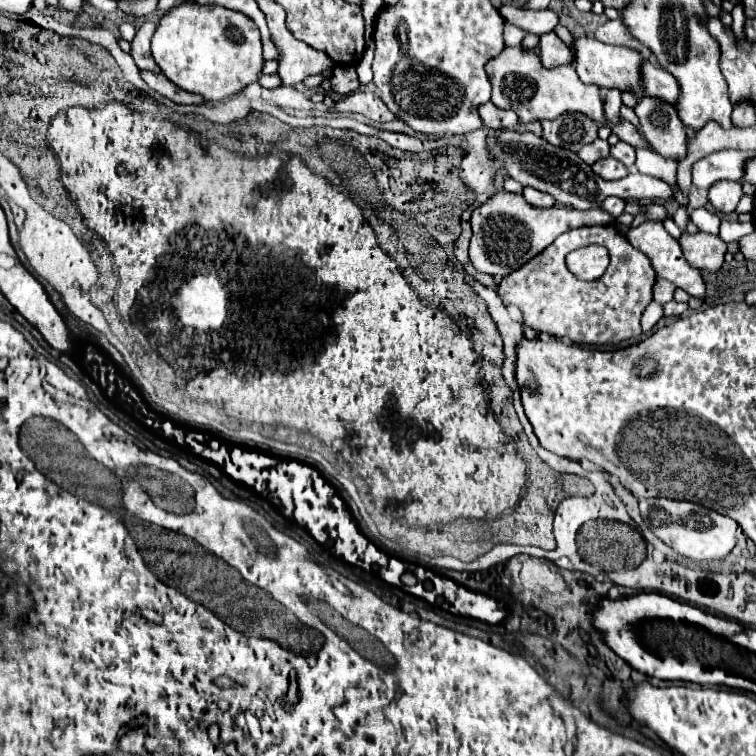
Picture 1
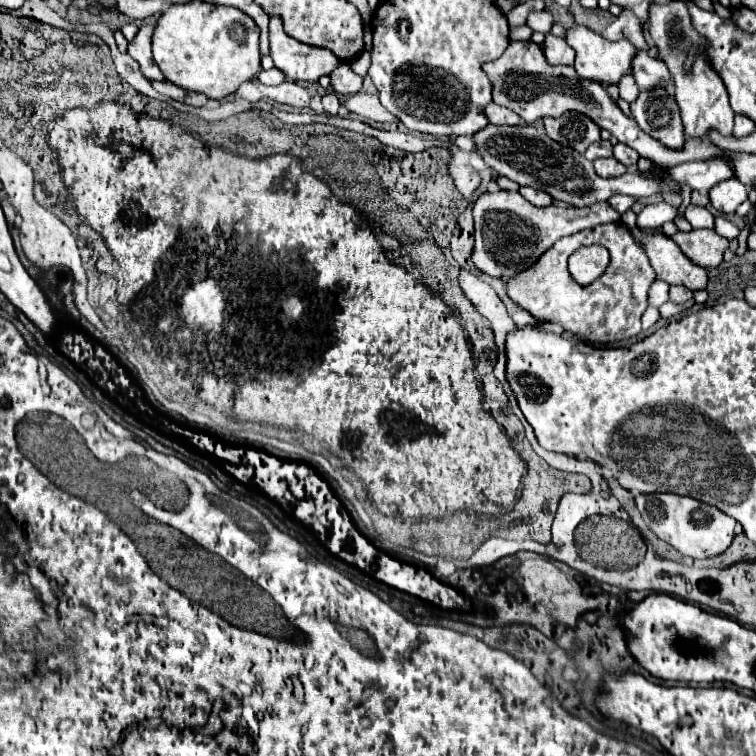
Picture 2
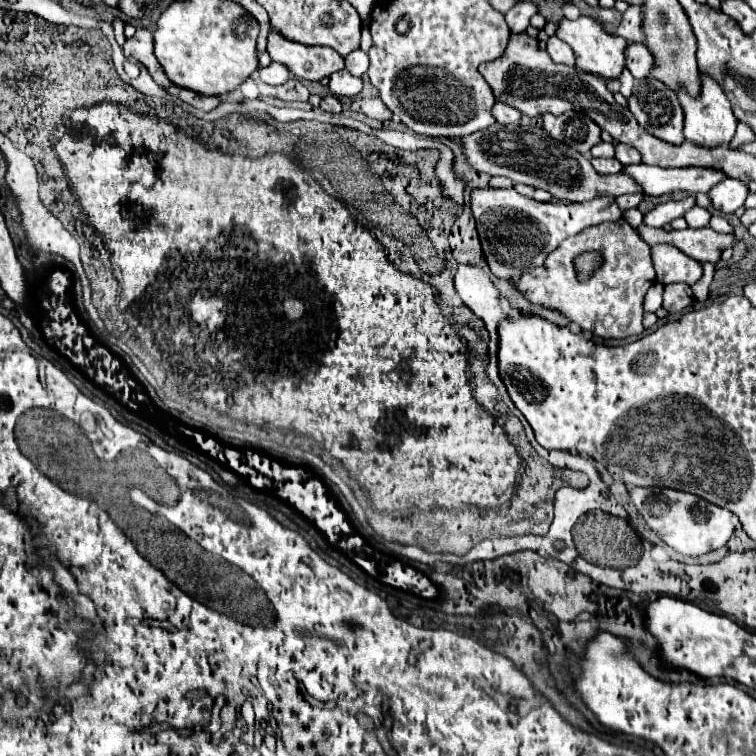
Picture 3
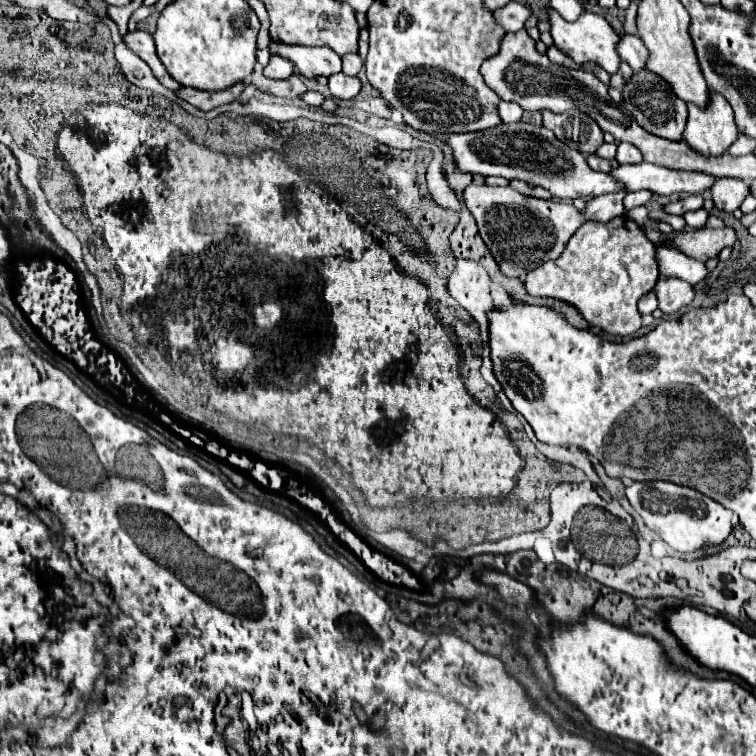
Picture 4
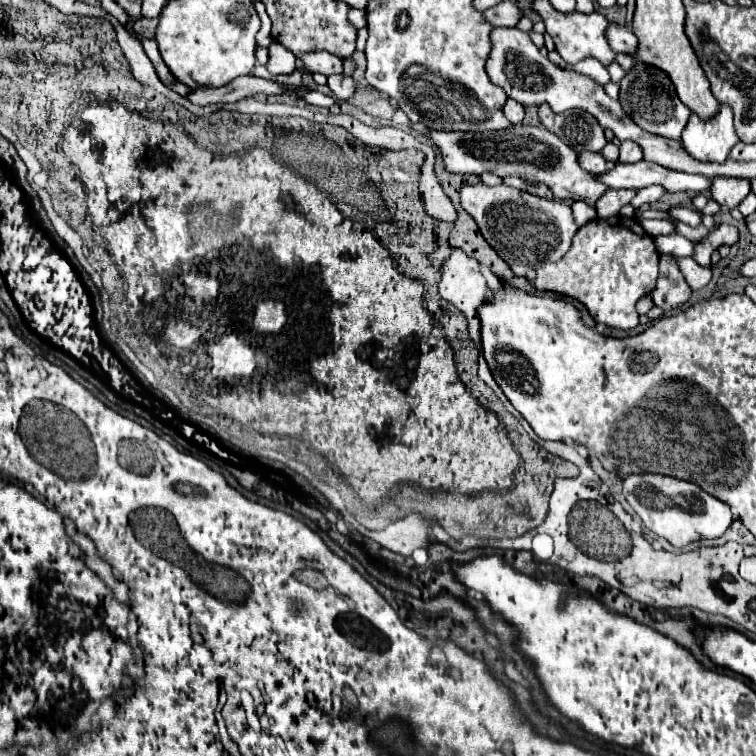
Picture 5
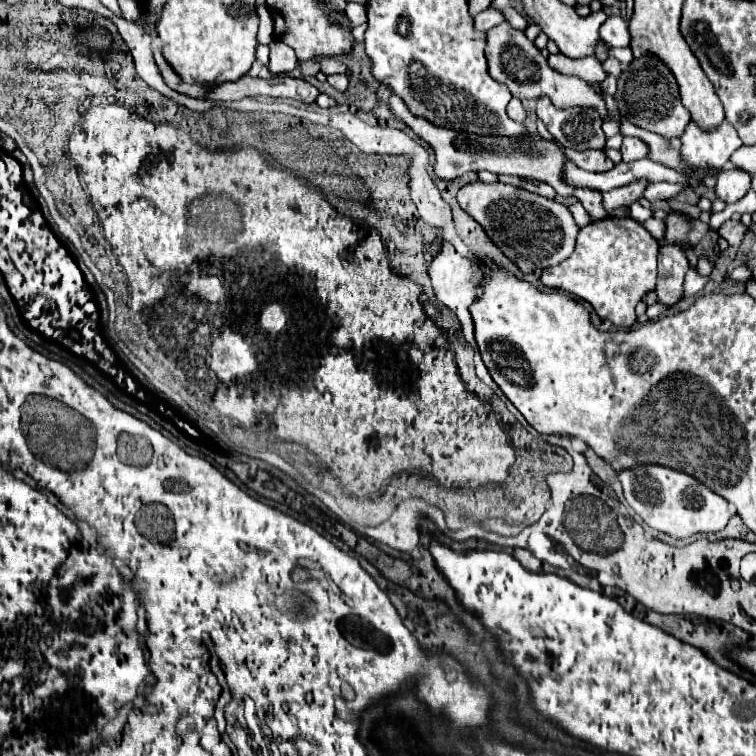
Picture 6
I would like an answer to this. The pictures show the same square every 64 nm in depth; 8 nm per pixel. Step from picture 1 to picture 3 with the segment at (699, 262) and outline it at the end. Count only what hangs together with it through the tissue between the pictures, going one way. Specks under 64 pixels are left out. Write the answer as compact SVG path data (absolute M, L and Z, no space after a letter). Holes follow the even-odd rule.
M638 226L640 236L650 244L672 244L678 250L686 252L686 256L698 260L698 262L718 262L720 254L724 248L730 248L734 242L734 234L720 234L714 232L712 228L686 228L686 230L662 230L662 228L652 228L652 226Z

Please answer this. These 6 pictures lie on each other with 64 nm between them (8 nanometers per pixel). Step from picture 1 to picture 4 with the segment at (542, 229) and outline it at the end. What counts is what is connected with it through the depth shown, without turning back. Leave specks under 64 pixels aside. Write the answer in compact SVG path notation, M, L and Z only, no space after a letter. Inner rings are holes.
M472 184L464 190L464 204L470 210L470 214L476 218L478 230L486 246L490 248L492 256L500 264L502 272L506 276L516 276L520 280L526 278L526 274L532 268L538 268L540 264L548 260L556 260L560 256L570 240L570 236L586 222L608 222L624 212L624 196L628 192L612 192L598 196L596 200L588 202L586 214L580 216L578 210L572 204L566 202L554 202L554 200L540 200L532 196L524 196L516 192L510 186L504 188L492 188L486 184Z

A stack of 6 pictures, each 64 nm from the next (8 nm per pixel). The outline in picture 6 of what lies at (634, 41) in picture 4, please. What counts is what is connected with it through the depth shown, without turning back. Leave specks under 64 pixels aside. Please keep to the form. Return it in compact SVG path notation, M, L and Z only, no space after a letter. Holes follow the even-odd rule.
M610 16L606 22L600 26L600 38L610 46L628 46L630 44L630 34L628 34L628 24L624 18Z

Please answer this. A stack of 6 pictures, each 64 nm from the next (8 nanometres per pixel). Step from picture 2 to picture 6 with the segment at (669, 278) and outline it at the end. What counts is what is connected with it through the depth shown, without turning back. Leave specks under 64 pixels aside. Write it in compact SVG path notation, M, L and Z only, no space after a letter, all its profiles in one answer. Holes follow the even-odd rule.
M690 268L686 274L686 280L684 280L684 298L696 296L706 286L706 282L708 282L708 278L700 276L694 268Z

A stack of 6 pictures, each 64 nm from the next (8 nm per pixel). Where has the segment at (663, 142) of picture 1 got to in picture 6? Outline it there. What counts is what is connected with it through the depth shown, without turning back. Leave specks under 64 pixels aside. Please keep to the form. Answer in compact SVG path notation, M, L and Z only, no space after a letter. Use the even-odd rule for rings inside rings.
M644 54L634 58L618 78L616 100L622 110L622 116L644 130L654 130L664 138L678 138L686 130L690 122L690 112L684 108L678 92L676 78L672 70L654 54Z

